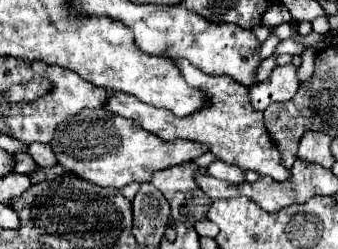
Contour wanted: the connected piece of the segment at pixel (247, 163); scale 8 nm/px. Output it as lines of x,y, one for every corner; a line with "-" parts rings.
176,59
176,67
180,69
182,77
192,89
198,89
206,95
206,105
186,117
176,117
168,109
156,109
152,105
142,103
140,99
128,95
128,93
112,93
108,99
106,109
112,115
122,115
128,119
134,119
140,123
146,131
158,135
164,141
176,141
176,139
188,139
196,143
204,143
210,147
210,151
224,163
236,165
244,171
256,171
258,175
268,175
276,181
288,179
288,169
282,167
278,159
278,151
274,151
274,143
270,143
270,135
266,135
262,113
254,111
250,107
246,87
230,77
210,77
190,65
186,59

